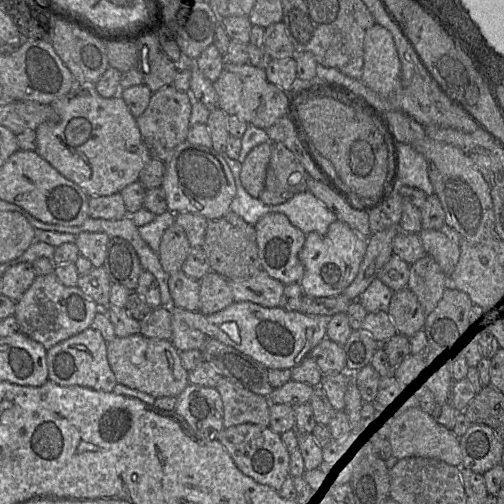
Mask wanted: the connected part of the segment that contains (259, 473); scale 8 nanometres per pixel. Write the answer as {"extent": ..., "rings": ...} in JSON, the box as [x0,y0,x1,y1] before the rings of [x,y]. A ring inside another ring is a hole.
{"extent":[217,423,290,490],"rings":[[[243,423],[224,428],[217,439],[223,444],[241,472],[258,483],[278,490],[289,476],[290,452],[282,442],[281,434],[269,426]]]}

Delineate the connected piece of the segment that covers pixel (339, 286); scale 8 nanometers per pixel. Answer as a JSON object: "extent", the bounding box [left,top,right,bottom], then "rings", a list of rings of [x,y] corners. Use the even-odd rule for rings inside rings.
{"extent":[299,220,367,297],"rings":[[[336,220],[326,232],[306,234],[299,252],[303,265],[300,286],[303,294],[313,297],[332,297],[344,293],[356,277],[367,248],[367,238],[352,230],[346,223]]]}

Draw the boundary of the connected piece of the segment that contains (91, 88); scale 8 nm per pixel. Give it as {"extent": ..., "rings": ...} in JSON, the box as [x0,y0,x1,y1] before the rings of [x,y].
{"extent":[35,84,152,197],"rings":[[[77,84],[50,105],[55,112],[54,121],[46,121],[35,130],[36,152],[65,178],[76,183],[89,197],[120,193],[131,183],[139,181],[141,171],[152,157],[143,141],[136,118],[120,95],[103,98],[97,92],[95,84]]]}

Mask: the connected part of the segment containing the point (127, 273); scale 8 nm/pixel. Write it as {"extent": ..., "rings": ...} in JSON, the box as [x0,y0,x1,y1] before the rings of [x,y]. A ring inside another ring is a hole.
{"extent":[103,237,143,291],"rings":[[[111,237],[103,268],[112,284],[135,291],[143,271],[140,258],[133,245],[120,237]]]}

